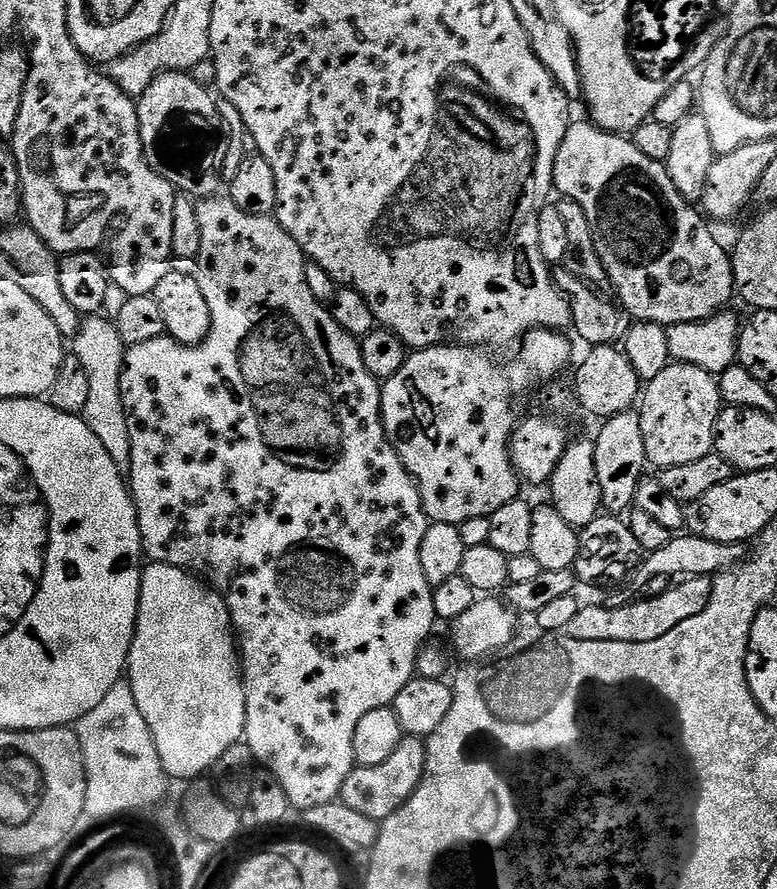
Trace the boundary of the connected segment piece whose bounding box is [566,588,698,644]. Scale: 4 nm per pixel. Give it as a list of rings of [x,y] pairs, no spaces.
[[[672,588],[653,600],[640,600],[637,604],[626,605],[625,608],[581,607],[580,612],[574,614],[566,632],[571,639],[582,642],[654,642],[662,634],[678,627],[681,621],[696,615],[697,611],[697,605],[692,605],[688,600],[680,604],[680,592]]]

